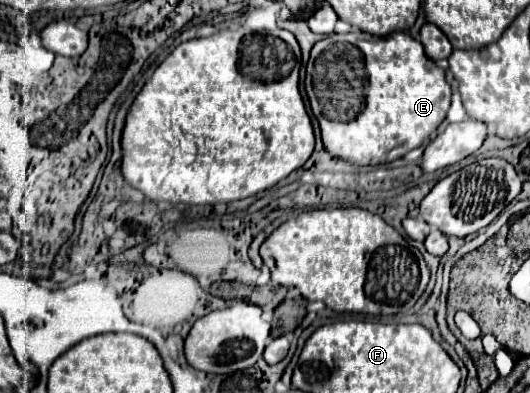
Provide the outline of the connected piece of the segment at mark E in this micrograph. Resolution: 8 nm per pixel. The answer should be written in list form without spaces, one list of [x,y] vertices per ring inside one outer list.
[[[361,30],[349,34],[329,34],[319,40],[307,62],[305,90],[311,110],[321,126],[325,148],[335,156],[353,164],[387,164],[403,158],[427,138],[445,120],[451,106],[451,86],[445,80],[445,70],[439,68],[423,50],[423,44],[405,32],[389,36],[371,36]]]

